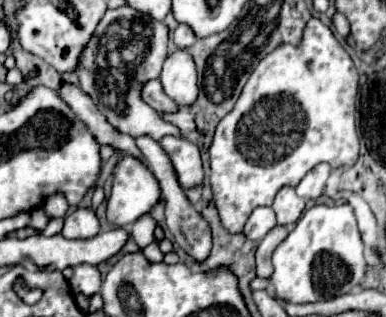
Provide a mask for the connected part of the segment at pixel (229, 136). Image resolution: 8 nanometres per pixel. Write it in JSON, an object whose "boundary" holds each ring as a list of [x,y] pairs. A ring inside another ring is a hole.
{"boundary":[[[311,18],[307,22],[307,28],[303,32],[303,40],[299,46],[291,46],[291,44],[283,44],[279,48],[275,48],[271,54],[267,54],[259,64],[257,68],[253,70],[249,82],[245,84],[235,108],[219,122],[217,130],[215,130],[215,138],[213,138],[213,144],[209,148],[209,154],[211,154],[211,190],[213,190],[213,200],[215,200],[215,206],[219,210],[219,216],[221,216],[221,224],[231,232],[231,234],[237,234],[237,232],[243,232],[243,226],[247,222],[247,218],[251,216],[251,212],[257,208],[257,206],[271,206],[273,204],[273,198],[275,194],[283,188],[283,186],[297,186],[301,182],[301,178],[313,168],[317,166],[319,162],[327,162],[331,164],[331,168],[341,168],[341,166],[353,166],[357,162],[357,152],[359,152],[359,138],[357,138],[357,128],[355,128],[355,96],[357,96],[357,82],[359,82],[359,76],[357,76],[357,70],[355,66],[351,64],[351,58],[345,50],[341,50],[339,42],[335,40],[333,32],[323,24],[319,22],[317,18]]]}

